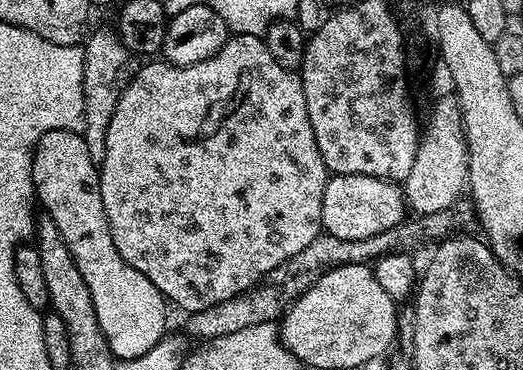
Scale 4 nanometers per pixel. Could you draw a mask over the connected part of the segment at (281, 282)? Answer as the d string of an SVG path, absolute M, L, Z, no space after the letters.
M458 202L438 213L426 216L414 215L395 225L391 230L383 230L383 234L375 234L371 238L348 240L322 234L307 246L307 250L299 250L295 258L287 258L275 270L268 272L254 288L249 288L243 294L235 294L235 298L227 298L223 302L215 302L215 306L207 306L207 310L188 313L185 328L194 336L197 342L220 338L225 334L238 333L247 326L263 322L280 321L287 309L306 292L323 274L335 270L339 266L355 266L376 262L380 256L390 256L396 252L417 254L424 244L436 246L442 240L449 239L454 234L472 231L476 227L476 213L470 203Z

